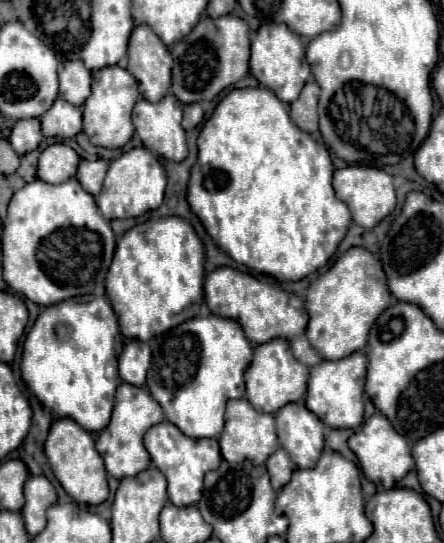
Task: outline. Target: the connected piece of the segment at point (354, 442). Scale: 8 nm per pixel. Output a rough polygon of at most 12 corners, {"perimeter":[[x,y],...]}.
{"perimeter":[[382,413],[348,439],[364,475],[392,489],[414,469]]}

